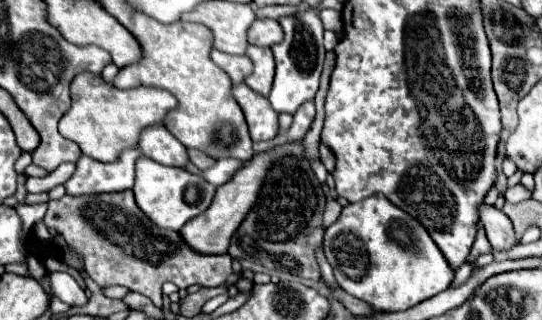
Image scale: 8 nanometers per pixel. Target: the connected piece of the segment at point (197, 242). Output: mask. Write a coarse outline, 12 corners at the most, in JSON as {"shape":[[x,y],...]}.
{"shape":[[304,139],[256,153],[216,187],[212,205],[180,235],[222,255],[258,199],[278,155],[304,157]]}

